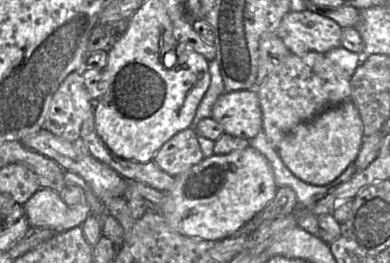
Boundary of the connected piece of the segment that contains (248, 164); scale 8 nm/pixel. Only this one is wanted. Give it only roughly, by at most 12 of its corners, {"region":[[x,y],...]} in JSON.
{"region":[[251,146],[174,178],[159,212],[209,241],[246,225],[278,190]]}

